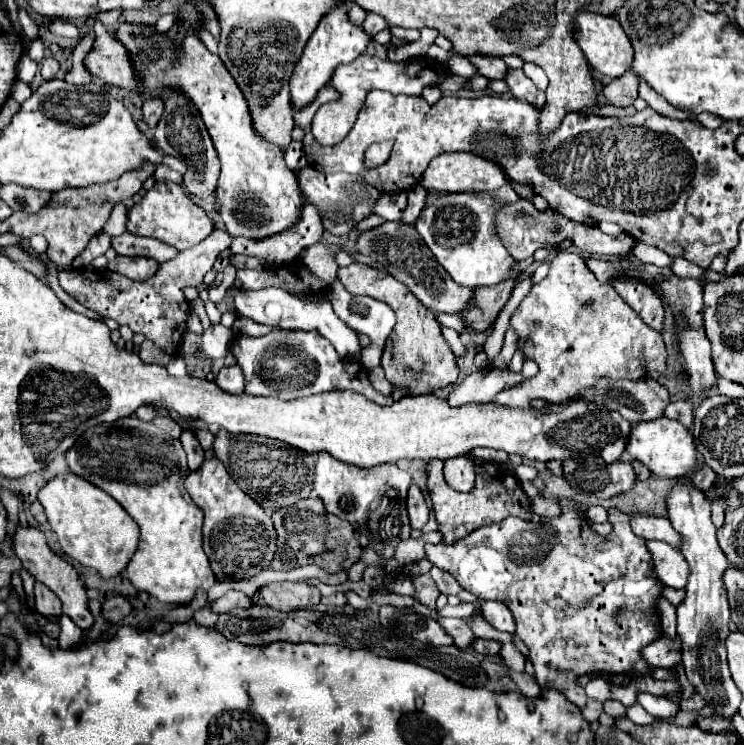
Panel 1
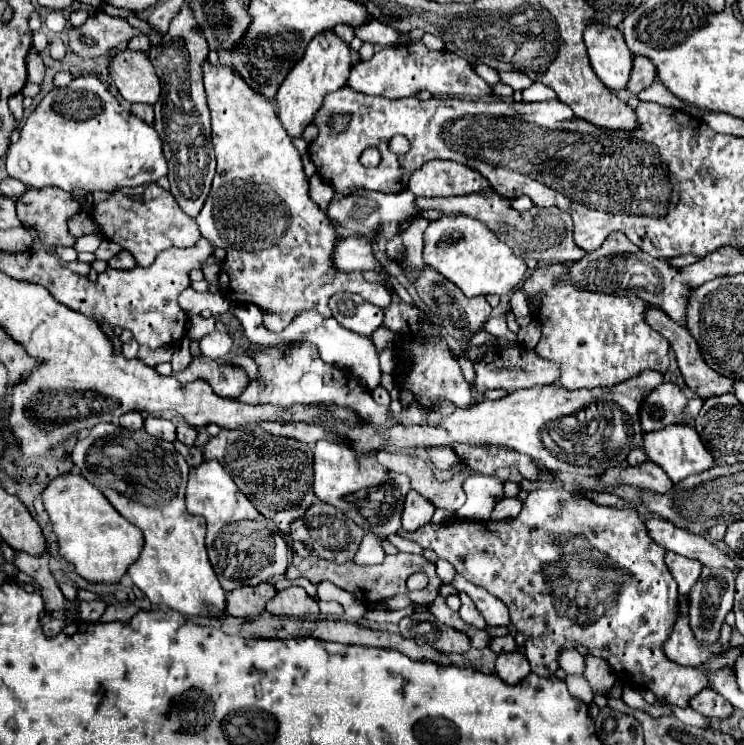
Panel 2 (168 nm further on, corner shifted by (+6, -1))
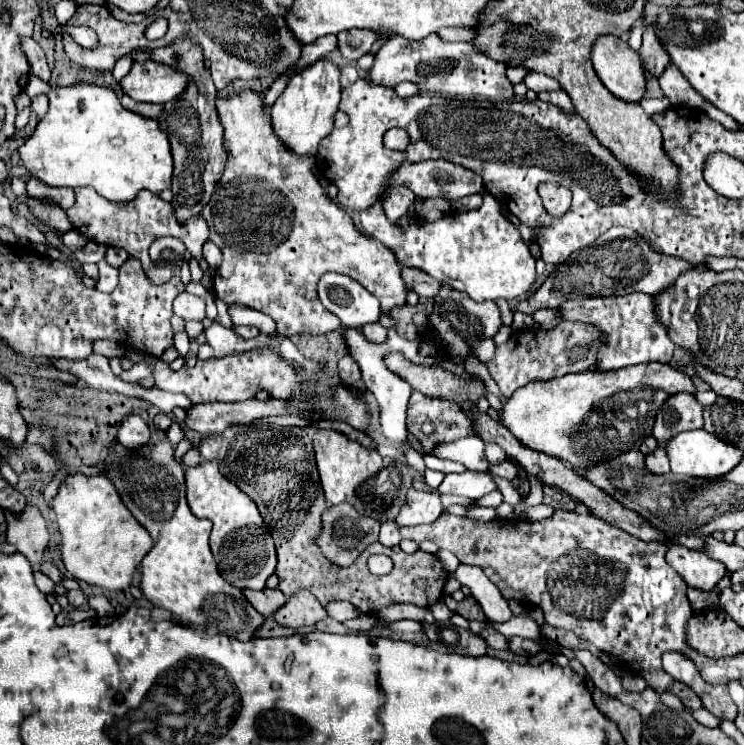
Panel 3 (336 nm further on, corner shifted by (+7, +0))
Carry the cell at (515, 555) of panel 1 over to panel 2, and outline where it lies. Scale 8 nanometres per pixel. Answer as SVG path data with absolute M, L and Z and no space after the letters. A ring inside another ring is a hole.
M548 488L530 492L522 512L512 520L452 520L446 524L426 524L414 532L398 530L398 534L402 538L414 540L422 548L434 550L438 558L448 560L458 574L466 576L468 582L488 590L492 596L502 600L510 610L510 622L520 634L526 636L524 648L532 672L542 678L554 676L554 672L560 668L558 658L564 650L582 648L584 652L606 660L618 676L622 672L624 682L640 682L642 688L652 690L656 698L674 706L686 708L690 696L708 686L706 672L674 664L662 656L662 644L678 616L678 588L664 564L664 548L658 548L658 544L646 536L646 528L642 528L642 520L634 502L626 502L622 508L600 506L572 490L568 492L564 488ZM582 544L586 544L590 552L596 552L596 560L598 556L602 560L602 552L608 552L608 560L612 566L616 566L616 572L620 566L622 576L614 576L614 586L604 582L606 574L602 576L602 582L600 578L590 578L592 572L598 572L598 564L586 564L586 558L582 558Z

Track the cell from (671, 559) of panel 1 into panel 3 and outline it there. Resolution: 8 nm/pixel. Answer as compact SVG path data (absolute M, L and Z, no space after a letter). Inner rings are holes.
M673 545L667 549L667 563L689 587L701 591L711 591L727 575L727 569L721 561L709 559L703 551L693 551L683 545Z

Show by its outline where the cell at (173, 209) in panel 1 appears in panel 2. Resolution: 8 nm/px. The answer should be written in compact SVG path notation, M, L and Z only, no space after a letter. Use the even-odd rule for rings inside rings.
M156 182L148 184L148 188L144 190L142 202L130 200L122 192L114 192L110 196L110 200L100 202L94 208L92 218L102 228L104 238L118 242L128 252L132 252L138 266L150 266L154 262L154 258L160 252L164 252L166 248L172 248L172 246L188 248L188 246L194 246L200 238L200 230L198 230L198 224L194 222L194 218L184 214L182 208L174 202L174 196L168 190L164 190L162 186L158 186Z

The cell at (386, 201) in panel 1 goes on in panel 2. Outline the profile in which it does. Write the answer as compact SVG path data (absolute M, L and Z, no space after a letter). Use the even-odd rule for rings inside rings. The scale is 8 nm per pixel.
M474 192L474 194L450 196L450 198L416 198L414 204L420 210L438 210L442 214L458 212L484 222L498 236L498 240L502 240L520 258L536 258L538 262L546 262L546 264L552 264L552 260L566 264L586 256L586 250L582 250L574 242L574 226L570 214L558 208L534 206L528 212L518 212L510 206L508 198L498 196L496 192L492 192L490 196L486 196L484 192Z

